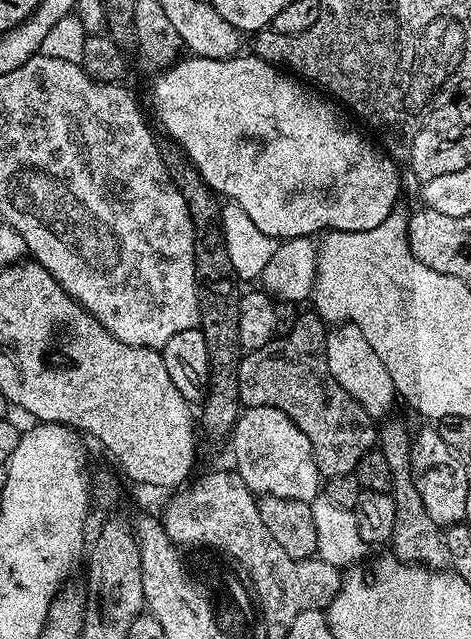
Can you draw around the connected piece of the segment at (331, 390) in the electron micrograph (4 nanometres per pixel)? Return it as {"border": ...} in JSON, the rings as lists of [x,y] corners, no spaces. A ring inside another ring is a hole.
{"border":[[[308,309],[287,332],[284,330],[278,337],[271,339],[269,345],[261,345],[261,349],[244,354],[241,369],[237,373],[237,385],[239,402],[244,408],[272,407],[281,409],[281,413],[289,416],[301,429],[301,433],[309,437],[309,445],[313,449],[313,457],[320,476],[335,479],[338,475],[352,474],[361,457],[365,457],[365,453],[372,450],[377,423],[369,413],[365,413],[365,409],[361,409],[356,399],[349,397],[349,393],[345,393],[345,389],[337,385],[337,381],[329,373],[328,330],[328,324],[323,322],[318,311]]]}

